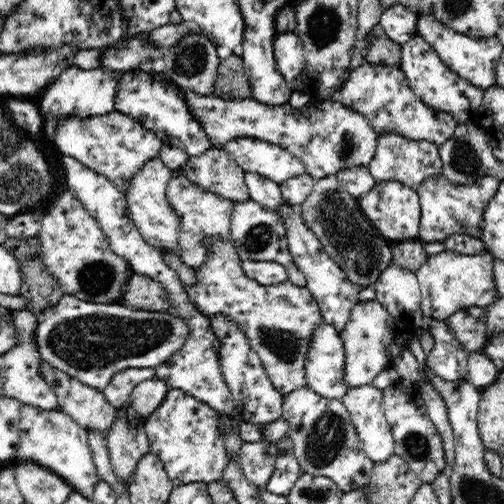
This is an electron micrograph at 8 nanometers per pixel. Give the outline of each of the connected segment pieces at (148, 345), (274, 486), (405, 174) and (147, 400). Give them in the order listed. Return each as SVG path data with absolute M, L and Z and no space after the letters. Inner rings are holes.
M133 273L123 287L122 303L83 302L66 293L56 306L40 312L36 320L36 345L46 364L100 391L110 384L116 374L129 368L154 370L169 361L186 342L190 332L188 323L169 313L170 295L156 279Z
M288 451L276 457L272 476L268 479L265 487L272 494L288 496L301 473L300 463L296 460L294 451Z
M376 132L376 154L368 167L377 182L398 181L416 190L424 179L442 173L442 159L438 145L432 142L414 141L395 132Z
M156 378L139 382L130 394L130 405L145 418L160 406L160 402L164 402L168 388L169 386L164 381Z

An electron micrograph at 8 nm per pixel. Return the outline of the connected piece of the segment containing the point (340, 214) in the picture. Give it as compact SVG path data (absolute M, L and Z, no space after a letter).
M336 176L316 179L308 198L300 205L304 225L314 232L325 252L356 286L372 286L393 262L389 243L360 210L357 197L346 193Z

